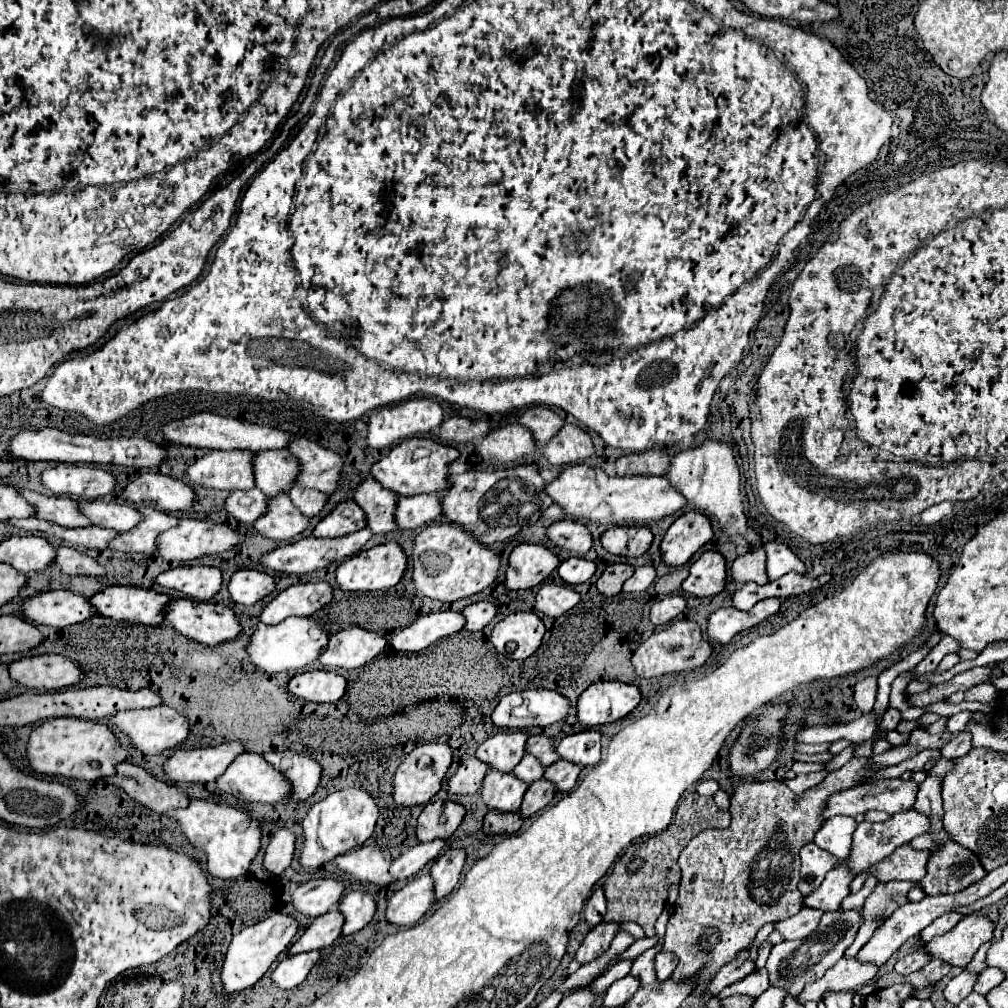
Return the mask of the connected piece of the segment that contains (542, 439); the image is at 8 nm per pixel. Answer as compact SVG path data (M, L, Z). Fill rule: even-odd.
M529 407L525 413L521 413L519 423L525 425L527 429L531 429L531 433L535 433L535 441L539 447L543 447L551 437L555 437L555 433L563 427L563 419L551 411L549 407Z

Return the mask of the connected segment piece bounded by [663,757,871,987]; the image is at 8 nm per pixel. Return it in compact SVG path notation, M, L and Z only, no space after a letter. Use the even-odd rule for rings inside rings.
M853 757L841 769L827 773L827 777L817 787L813 787L813 789L809 789L809 791L805 791L801 795L793 793L785 783L779 783L779 781L745 781L735 789L735 793L731 797L731 809L729 809L731 811L731 825L727 829L705 829L705 831L701 831L697 837L693 837L689 841L689 845L679 855L679 867L681 867L683 879L681 879L681 887L679 887L679 899L673 905L673 915L671 915L669 923L667 923L667 933L665 933L665 939L663 939L663 949L671 951L671 953L675 953L679 957L679 965L673 971L671 979L675 979L675 981L695 981L695 987L703 987L707 981L711 981L715 977L715 973L723 965L727 965L727 961L735 961L735 955L741 953L743 949L747 949L753 943L757 931L763 925L767 925L767 923L771 923L775 919L791 917L791 915L799 913L799 909L803 909L803 897L797 891L797 883L799 883L799 851L801 851L803 845L811 843L815 833L821 829L821 825L825 821L823 819L823 809L827 809L827 797L831 797L831 793L839 793L843 789L851 789L851 785L861 785L863 783L863 775L867 775L869 763L871 763L869 757Z

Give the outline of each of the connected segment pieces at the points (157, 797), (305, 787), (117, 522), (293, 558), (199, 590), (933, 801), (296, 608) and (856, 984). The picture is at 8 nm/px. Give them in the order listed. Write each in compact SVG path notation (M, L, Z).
M119 763L117 773L111 779L107 777L103 781L111 781L113 785L121 787L133 801L155 813L163 813L167 809L181 809L189 803L189 797L179 787L157 781L143 767L131 763Z
M285 751L285 753L265 753L263 759L267 759L267 763L273 765L273 769L277 769L287 777L291 785L291 793L287 797L289 801L305 801L315 793L321 777L321 767L311 757Z
M77 501L79 509L83 509L83 513L87 513L87 519L97 525L97 527L107 527L107 529L115 529L115 531L127 531L133 529L139 521L141 515L133 505L125 505L125 503L115 503L115 501Z
M359 529L355 533L349 533L349 535L343 535L343 537L337 537L337 539L315 539L315 537L303 537L295 543L287 543L287 545L281 545L265 555L261 555L261 565L265 569L273 569L273 571L279 571L279 573L289 573L289 575L301 575L301 573L309 573L309 571L317 571L317 569L325 569L329 567L333 561L345 561L349 559L351 555L355 555L369 539L371 539L371 531L369 529Z
M181 565L163 571L155 581L167 589L175 589L197 601L211 599L221 589L221 571L205 565Z
M939 759L931 771L929 771L929 777L921 783L921 789L919 789L919 795L917 795L917 801L915 801L915 809L925 813L933 827L929 831L939 831L943 829L943 803L941 803L941 779L943 775L951 773L953 769L953 759Z
M325 581L291 585L263 607L259 621L263 621L265 625L277 625L293 615L307 617L313 615L317 609L325 607L331 601L331 597L333 589Z
M841 959L837 965L827 969L825 977L821 981L815 981L803 989L803 993L797 997L801 1003L805 1001L821 1001L825 993L831 991L855 991L863 987L867 981L875 979L879 967L871 963L857 963L855 959Z

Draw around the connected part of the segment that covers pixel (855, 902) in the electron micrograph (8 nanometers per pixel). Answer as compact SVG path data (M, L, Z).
M869 876L865 882L863 888L855 894L848 895L840 905L840 909L843 911L862 908L867 897L873 892L876 885L878 884L877 879L873 876Z

